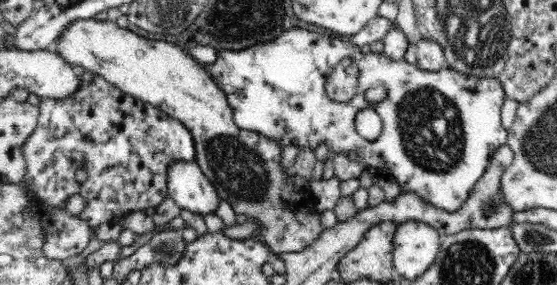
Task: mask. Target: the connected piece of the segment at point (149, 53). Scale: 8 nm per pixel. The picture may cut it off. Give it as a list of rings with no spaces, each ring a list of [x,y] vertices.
[[[90,18],[72,22],[62,36],[58,36],[51,49],[64,57],[72,65],[86,69],[105,78],[122,92],[158,107],[159,110],[178,119],[192,133],[196,156],[195,163],[202,169],[204,176],[216,187],[220,201],[228,202],[236,215],[246,215],[246,221],[258,221],[262,232],[252,236],[261,240],[274,255],[303,252],[325,232],[321,224],[321,213],[315,209],[309,192],[298,191],[288,184],[293,171],[286,171],[280,163],[280,154],[284,146],[272,137],[260,135],[259,132],[244,130],[234,123],[232,107],[228,103],[224,89],[221,89],[208,69],[196,57],[179,45],[164,40],[148,40],[130,27],[121,28],[110,20],[100,21]]]

